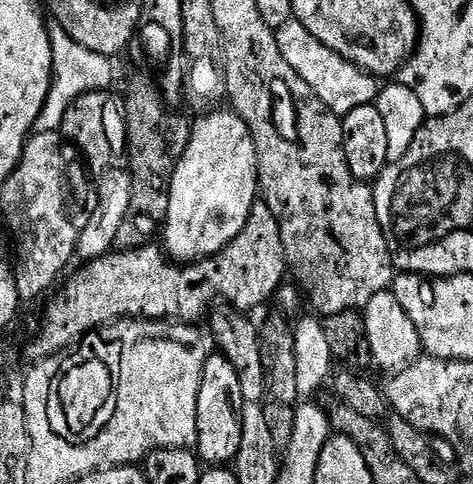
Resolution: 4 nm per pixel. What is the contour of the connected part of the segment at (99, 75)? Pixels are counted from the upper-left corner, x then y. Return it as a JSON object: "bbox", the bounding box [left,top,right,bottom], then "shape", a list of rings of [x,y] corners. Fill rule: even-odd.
{"bbox":[34,20,112,134],"shape":[[[54,20],[48,22],[48,35],[52,45],[52,87],[34,127],[37,134],[59,131],[62,120],[74,100],[92,90],[108,90],[112,82],[112,66],[108,63],[111,61],[105,55],[90,52],[90,48],[82,48],[82,44],[74,41],[62,28],[62,24]]]}

